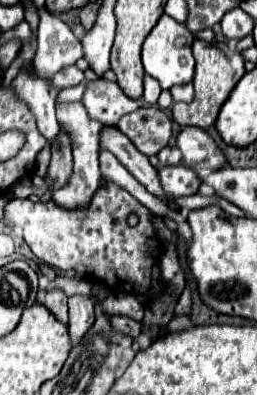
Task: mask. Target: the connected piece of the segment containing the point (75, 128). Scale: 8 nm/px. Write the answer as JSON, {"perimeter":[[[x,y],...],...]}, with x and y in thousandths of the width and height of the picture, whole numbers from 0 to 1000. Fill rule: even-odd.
{"perimeter":[[[288,258],[288,263],[218,263],[218,289],[226,289],[226,309],[265,324],[272,344],[280,344],[280,375],[288,375],[288,405],[304,405],[288,415],[288,466],[257,466],[249,476],[218,481],[202,491],[202,511],[249,532],[335,532],[335,522],[350,516],[358,496],[374,491],[374,476],[389,471],[389,430],[381,430],[381,339],[397,329],[397,314],[358,304],[319,258]]]}

